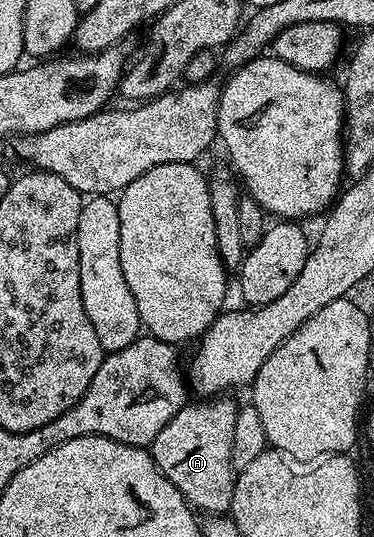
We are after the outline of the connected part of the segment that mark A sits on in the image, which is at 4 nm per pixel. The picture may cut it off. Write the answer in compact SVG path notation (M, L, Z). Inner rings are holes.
M203 398L194 404L188 402L180 408L149 445L155 465L177 486L192 509L203 514L227 514L235 489L236 473L231 467L233 422L236 421L237 404L231 398Z

